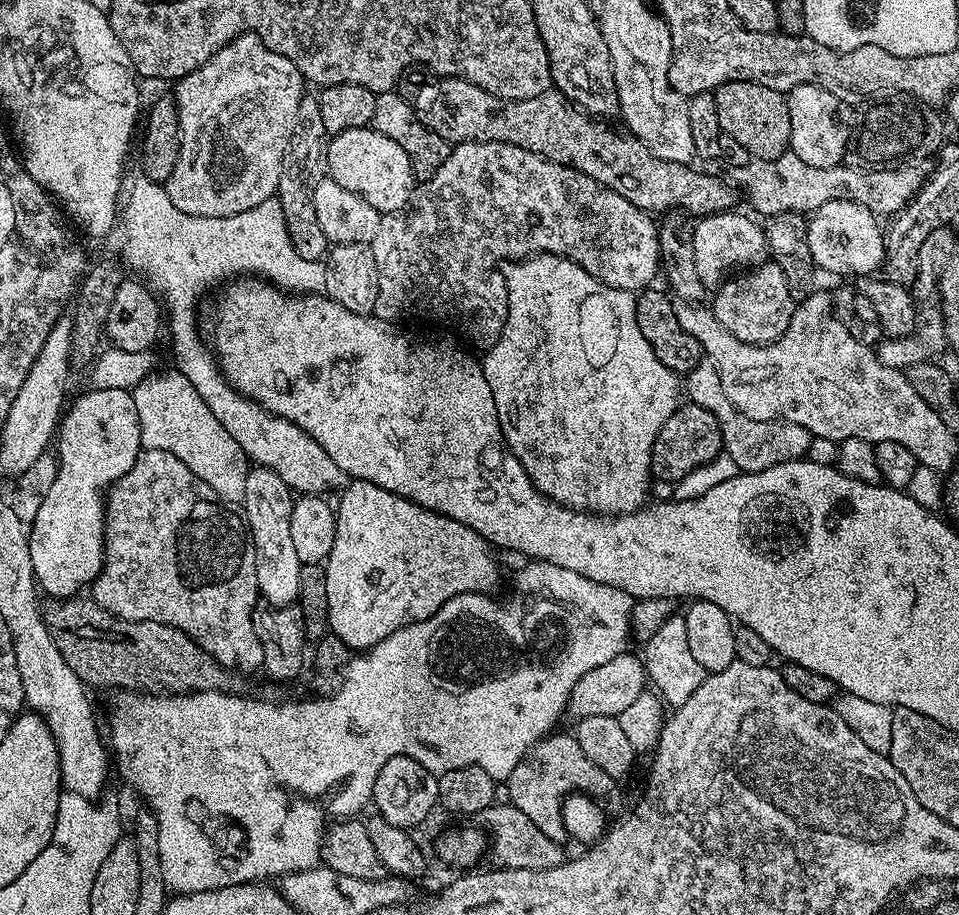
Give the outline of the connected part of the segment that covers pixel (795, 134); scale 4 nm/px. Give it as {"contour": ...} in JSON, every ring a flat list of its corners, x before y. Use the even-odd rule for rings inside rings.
{"contour":[[803,84,787,93,790,114,790,151,798,154,806,166,834,166,849,155,854,131,854,110,840,98,834,98,820,86]]}

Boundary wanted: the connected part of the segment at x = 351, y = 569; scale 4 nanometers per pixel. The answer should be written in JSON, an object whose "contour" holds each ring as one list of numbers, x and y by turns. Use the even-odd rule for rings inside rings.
{"contour":[[352,480,339,496,340,505,337,503,334,508,334,546,322,567,326,574,328,627,331,635,347,644,349,649,373,648,379,640,394,634,394,630,430,618,450,598,463,592,488,594,499,582,501,565,488,541,474,530,412,504,390,490,382,490,374,486,374,482]]}

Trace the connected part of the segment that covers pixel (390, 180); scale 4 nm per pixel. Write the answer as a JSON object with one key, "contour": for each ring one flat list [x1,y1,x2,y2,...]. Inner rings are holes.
{"contour":[[371,126,335,133,326,144,326,172,338,186,358,194,382,214,400,214,408,207,414,191,410,158,398,142,378,134]]}

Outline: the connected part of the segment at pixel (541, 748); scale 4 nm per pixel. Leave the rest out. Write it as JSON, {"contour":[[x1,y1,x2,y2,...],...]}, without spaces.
{"contour":[[549,734,543,740,537,740,532,748,514,766,509,774,506,787,507,799,515,808,522,810,546,838,560,842,565,839,564,819,560,816,565,799,573,794,587,794,593,798,599,797,599,792,608,792,614,784,613,777,607,776,586,754,582,754,582,746,578,746,575,735,556,736]]}

